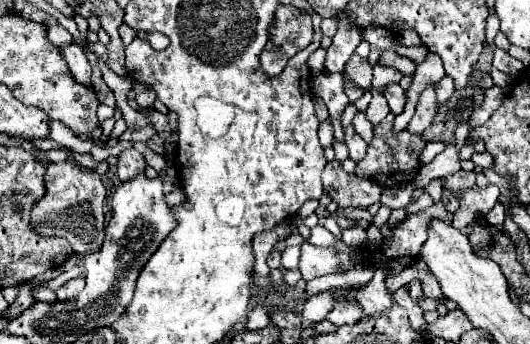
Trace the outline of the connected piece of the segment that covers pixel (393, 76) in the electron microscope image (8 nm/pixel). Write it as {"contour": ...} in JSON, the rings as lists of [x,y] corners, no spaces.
{"contour":[[[376,64],[376,66],[374,66],[374,78],[372,78],[372,90],[382,94],[384,88],[386,88],[388,84],[392,84],[392,82],[400,82],[400,78],[402,78],[402,74],[400,74],[398,70]]]}

